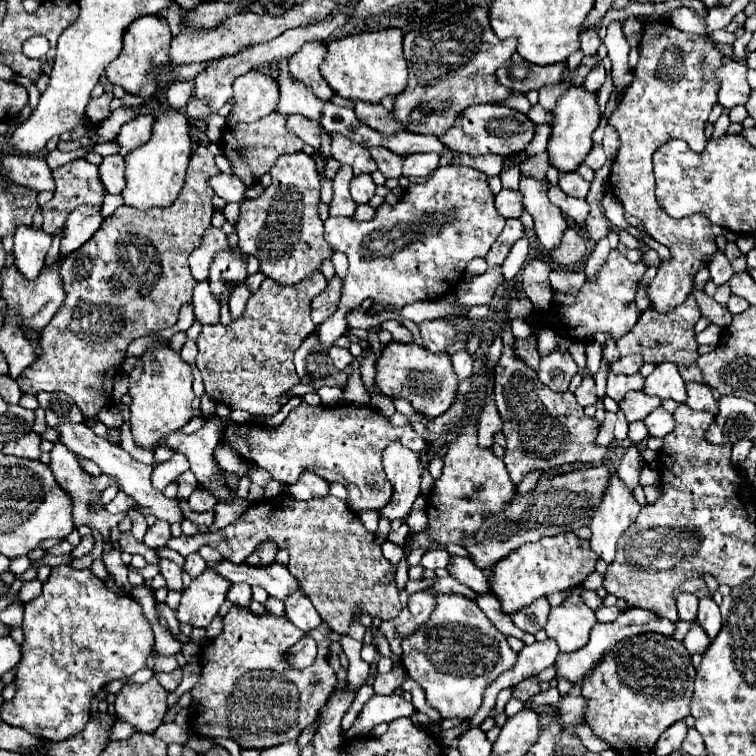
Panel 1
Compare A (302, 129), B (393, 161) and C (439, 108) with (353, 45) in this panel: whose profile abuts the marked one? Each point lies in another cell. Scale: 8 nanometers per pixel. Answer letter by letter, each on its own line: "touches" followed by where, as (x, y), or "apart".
A: apart
B: apart
C: touches (406, 65)

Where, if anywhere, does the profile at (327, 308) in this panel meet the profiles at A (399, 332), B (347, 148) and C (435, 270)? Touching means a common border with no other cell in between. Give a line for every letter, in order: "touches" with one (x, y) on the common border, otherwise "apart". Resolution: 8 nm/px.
A: apart
B: apart
C: touches (337, 305)

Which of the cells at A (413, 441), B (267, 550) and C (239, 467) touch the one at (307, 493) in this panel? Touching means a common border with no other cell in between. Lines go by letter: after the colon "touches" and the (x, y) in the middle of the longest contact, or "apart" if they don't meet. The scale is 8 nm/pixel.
A: touches (313, 472)
B: apart
C: apart

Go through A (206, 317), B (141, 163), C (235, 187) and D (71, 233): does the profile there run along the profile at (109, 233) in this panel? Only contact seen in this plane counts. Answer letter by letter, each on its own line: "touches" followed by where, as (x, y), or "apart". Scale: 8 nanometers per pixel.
A: touches (192, 292)
B: touches (175, 199)
C: touches (211, 185)
D: touches (85, 241)

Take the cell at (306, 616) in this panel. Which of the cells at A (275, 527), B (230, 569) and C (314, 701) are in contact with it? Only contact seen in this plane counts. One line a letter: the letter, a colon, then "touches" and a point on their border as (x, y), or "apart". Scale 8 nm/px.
A: touches (312, 604)
B: touches (291, 594)
C: touches (300, 628)

